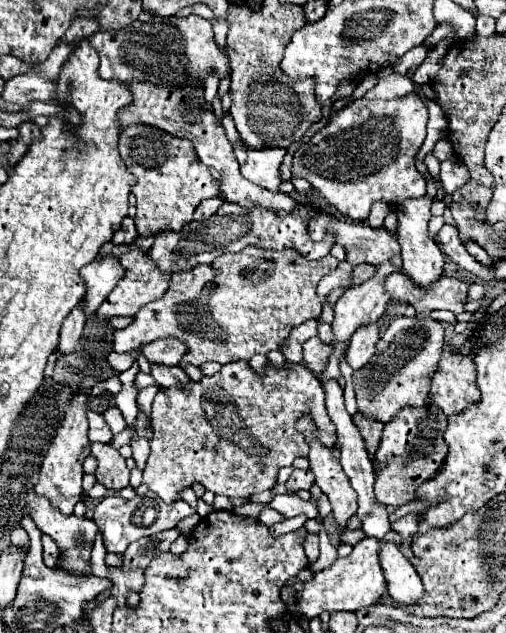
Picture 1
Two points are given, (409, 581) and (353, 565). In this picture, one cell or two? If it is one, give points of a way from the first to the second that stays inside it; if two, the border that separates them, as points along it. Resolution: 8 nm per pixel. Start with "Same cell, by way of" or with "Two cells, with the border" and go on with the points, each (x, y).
Two cells, with the border (387, 597), (388, 585), (387, 579), (385, 579), (384, 568), (381, 567), (380, 552), (390, 542), (393, 542), (400, 548)

